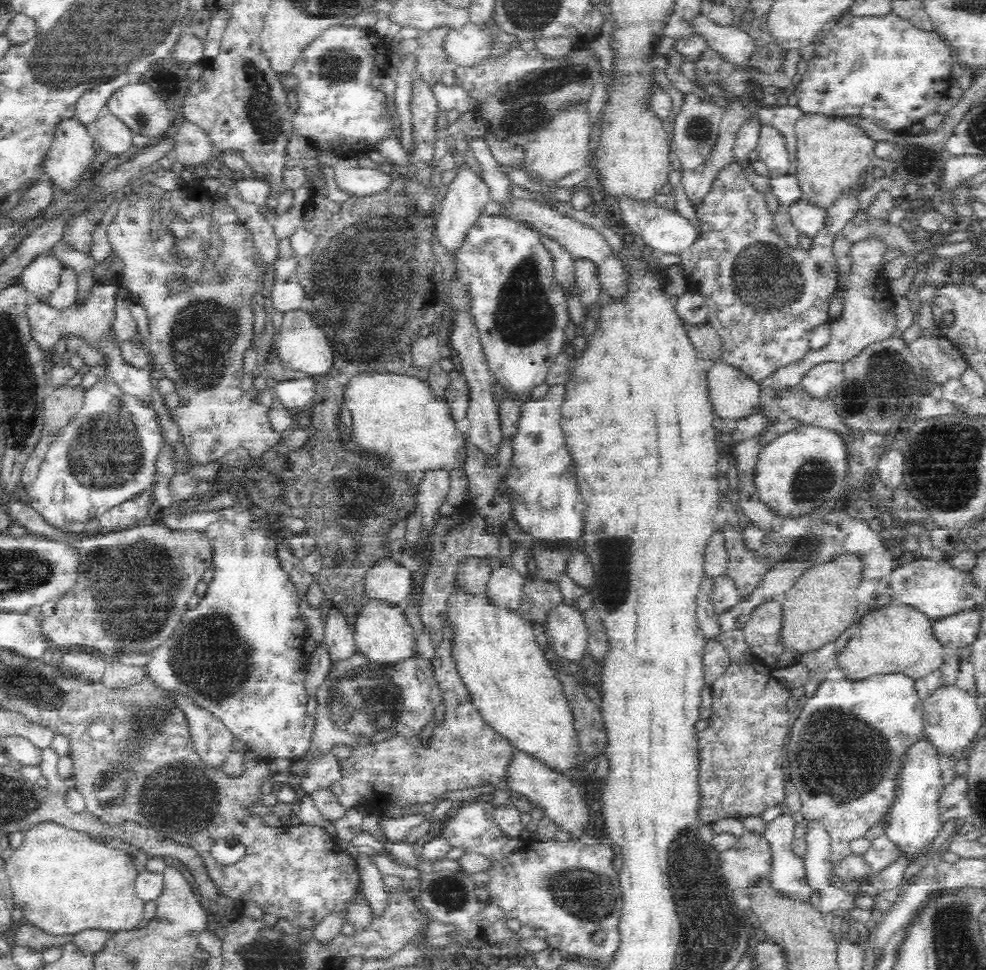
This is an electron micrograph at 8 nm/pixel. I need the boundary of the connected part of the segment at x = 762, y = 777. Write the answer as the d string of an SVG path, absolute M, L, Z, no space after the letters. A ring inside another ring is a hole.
M742 632L721 633L719 642L729 654L730 665L714 682L710 724L699 734L701 804L699 816L711 824L722 816L741 819L742 816L759 816L767 808L784 805L788 798L790 778L784 768L787 757L789 713L786 702L789 688L782 688L777 679L772 684L764 680L752 665L740 670L736 664L744 664L750 656ZM744 676L754 676L762 682L738 682Z

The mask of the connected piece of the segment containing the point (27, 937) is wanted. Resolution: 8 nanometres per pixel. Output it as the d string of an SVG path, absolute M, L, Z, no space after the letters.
M23 922L16 928L16 932L12 932L10 935L11 942L20 946L26 946L42 953L52 946L64 946L73 940L71 934L65 934L62 936L50 936L45 932L42 932L39 928L32 926L26 922Z

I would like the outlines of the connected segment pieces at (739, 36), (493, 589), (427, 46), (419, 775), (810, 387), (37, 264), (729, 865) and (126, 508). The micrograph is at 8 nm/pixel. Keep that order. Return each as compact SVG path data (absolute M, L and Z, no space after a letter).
M701 11L693 14L687 25L694 33L699 34L708 47L720 51L724 57L735 64L750 67L750 56L754 50L754 39L736 24L720 25L714 19L708 18Z
M502 565L492 570L484 592L488 604L512 611L520 609L525 581L513 567Z
M440 28L431 31L420 31L418 48L415 56L418 59L418 76L422 82L434 89L449 65L442 45L445 34L450 28Z
M442 639L439 642L431 665L442 691L445 717L435 726L429 746L419 735L407 738L398 731L376 742L357 739L357 743L349 747L348 758L338 759L342 776L327 789L347 810L370 810L370 806L382 808L384 804L388 806L388 811L406 811L430 804L447 792L488 784L498 790L509 788L509 771L518 751L494 732L480 716L458 671L454 641Z
M823 362L811 368L801 378L800 387L810 398L825 400L831 397L843 376L843 363Z
M41 255L24 270L20 284L24 291L32 294L36 303L46 303L51 295L61 286L61 275L64 267L55 257Z
M744 831L734 848L719 853L721 874L729 889L746 889L772 874L772 849L763 834Z
M151 489L143 490L114 509L103 512L98 517L98 528L102 532L116 532L135 527L146 516L148 507L154 501Z

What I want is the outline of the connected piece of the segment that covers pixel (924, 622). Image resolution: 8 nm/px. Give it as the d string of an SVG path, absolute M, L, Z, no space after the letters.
M898 603L875 607L861 618L858 630L837 653L836 662L848 680L866 680L882 674L903 674L913 681L922 680L944 664L952 654L936 640L932 621L921 612Z

